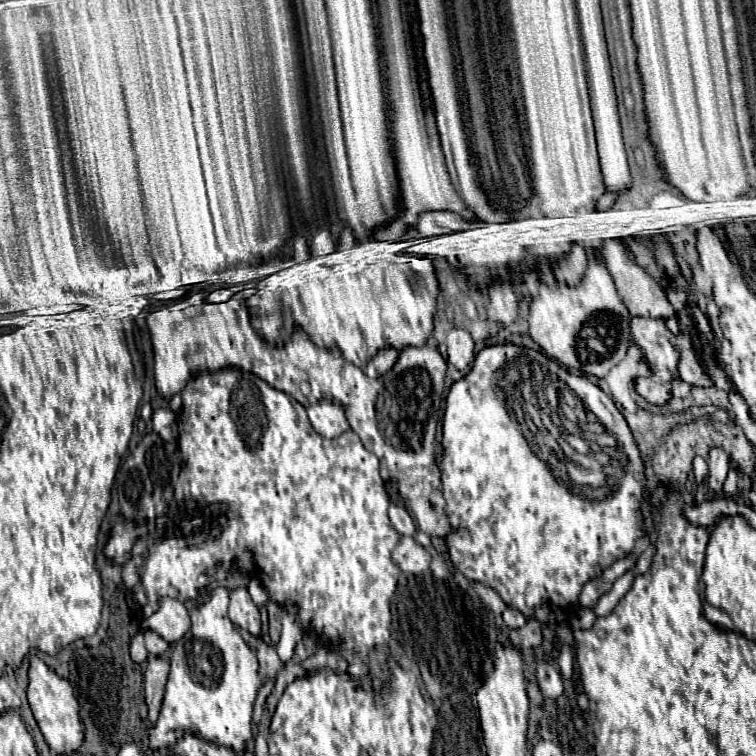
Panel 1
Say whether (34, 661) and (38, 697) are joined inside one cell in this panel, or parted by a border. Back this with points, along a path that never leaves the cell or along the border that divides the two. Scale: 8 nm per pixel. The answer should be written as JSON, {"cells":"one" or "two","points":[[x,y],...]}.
{"cells":"one","points":[[38,679]]}

